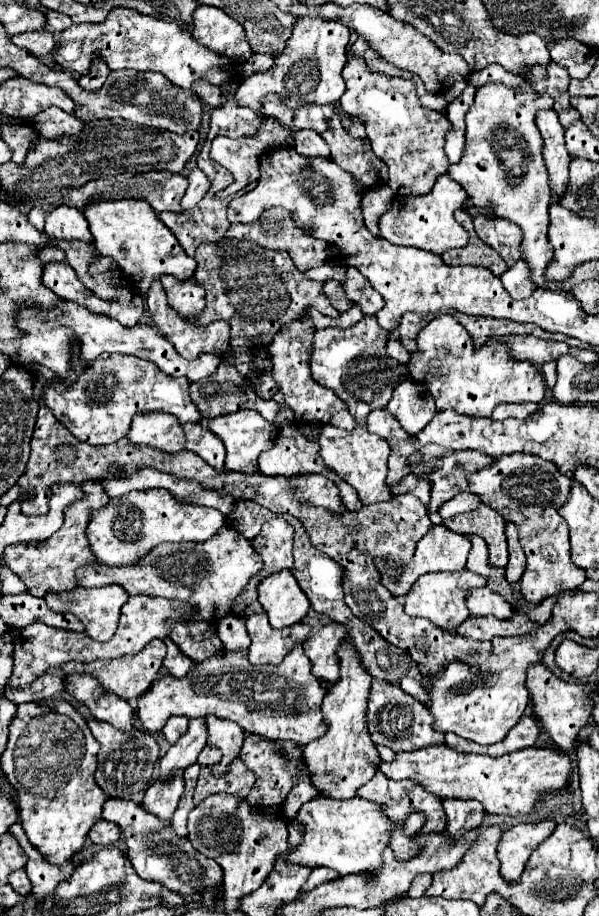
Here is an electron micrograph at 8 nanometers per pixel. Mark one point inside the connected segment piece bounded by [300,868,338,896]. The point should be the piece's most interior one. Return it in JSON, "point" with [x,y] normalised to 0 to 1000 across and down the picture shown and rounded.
{"point":[531,956]}

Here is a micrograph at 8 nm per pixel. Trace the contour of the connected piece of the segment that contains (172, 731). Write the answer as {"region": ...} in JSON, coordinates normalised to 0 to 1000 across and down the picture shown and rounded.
{"region":[[[287,782],[287,784],[274,790],[274,795],[270,795],[270,799],[274,799],[274,803],[277,803],[277,808],[280,808],[284,812],[290,812],[312,797],[314,784],[307,784],[307,782]]]}

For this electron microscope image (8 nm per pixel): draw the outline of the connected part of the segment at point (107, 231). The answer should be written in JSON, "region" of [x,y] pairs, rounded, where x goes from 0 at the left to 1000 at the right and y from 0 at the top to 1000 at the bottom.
{"region":[[[177,218],[150,223],[140,231],[150,253],[157,258],[160,273],[167,277],[187,279],[204,293],[207,301],[234,317],[247,319],[247,301],[287,299],[297,306],[317,306],[327,295],[327,284],[311,279],[294,262],[294,258],[264,240],[264,234],[240,218]]]}

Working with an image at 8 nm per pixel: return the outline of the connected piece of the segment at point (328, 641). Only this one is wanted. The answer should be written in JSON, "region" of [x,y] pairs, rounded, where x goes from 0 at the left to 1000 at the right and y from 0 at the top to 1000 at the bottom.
{"region":[[[554,679],[508,701],[508,712],[521,723],[521,736],[528,740],[554,747],[564,742],[564,703],[571,703],[571,699],[584,699],[578,683]]]}

